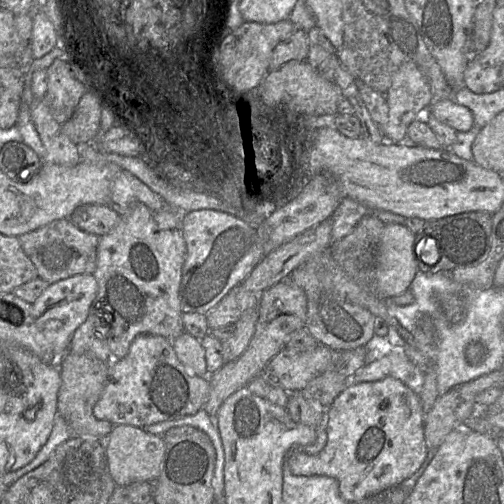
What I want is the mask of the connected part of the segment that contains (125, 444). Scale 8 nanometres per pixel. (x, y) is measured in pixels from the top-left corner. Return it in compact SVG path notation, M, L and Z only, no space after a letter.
M115 425L106 439L107 469L117 486L134 482L155 482L165 455L163 436L154 435L144 428Z

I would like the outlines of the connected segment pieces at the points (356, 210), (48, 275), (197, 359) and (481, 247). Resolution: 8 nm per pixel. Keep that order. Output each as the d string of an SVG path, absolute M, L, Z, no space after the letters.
M343 198L331 216L332 242L350 234L360 220L370 213L371 210L359 202L351 198Z
M68 218L54 220L18 238L25 254L36 267L38 277L49 284L77 274L93 274L95 271L99 237L79 229Z
M184 331L172 340L172 345L178 359L193 375L208 377L205 350L199 339Z
M472 211L425 221L422 231L416 235L414 241L418 270L438 273L474 266L484 261L491 247L491 215L487 212Z

